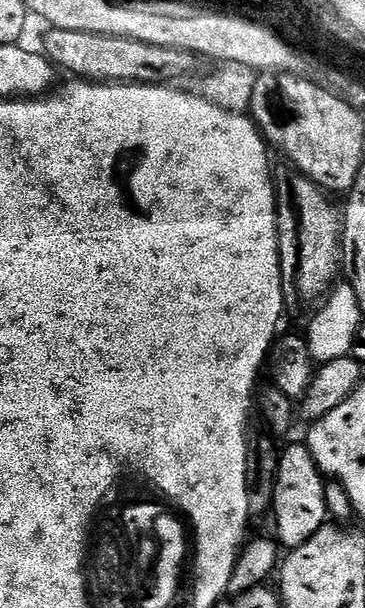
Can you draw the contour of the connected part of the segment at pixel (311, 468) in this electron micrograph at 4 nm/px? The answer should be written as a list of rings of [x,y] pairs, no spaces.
[[[303,442],[292,443],[279,452],[279,467],[276,473],[276,492],[273,494],[271,514],[276,514],[275,538],[285,548],[302,545],[314,533],[329,522],[326,505],[326,479],[314,457]]]

